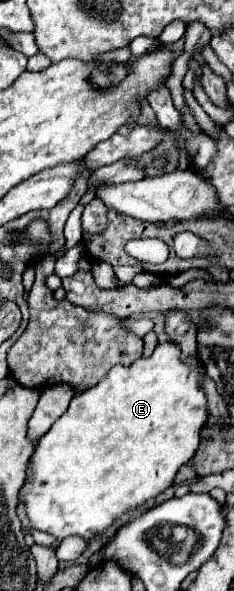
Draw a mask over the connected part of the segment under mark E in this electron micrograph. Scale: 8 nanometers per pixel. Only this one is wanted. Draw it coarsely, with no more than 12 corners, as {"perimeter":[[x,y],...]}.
{"perimeter":[[158,343],[72,397],[20,491],[92,539],[174,483],[202,361]]}

